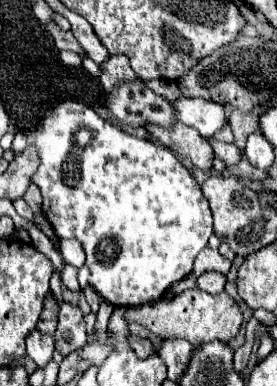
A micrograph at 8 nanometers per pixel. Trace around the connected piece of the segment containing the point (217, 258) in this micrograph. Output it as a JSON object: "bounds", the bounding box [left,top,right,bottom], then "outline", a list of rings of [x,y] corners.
{"bounds":[192,248,232,278],"outline":[[[204,248],[204,250],[198,254],[196,262],[194,262],[192,274],[194,274],[196,278],[198,278],[198,276],[202,276],[204,272],[210,272],[210,270],[214,270],[214,272],[220,272],[220,274],[228,274],[230,266],[232,266],[232,264],[230,264],[230,260],[222,258],[218,250]]]}

